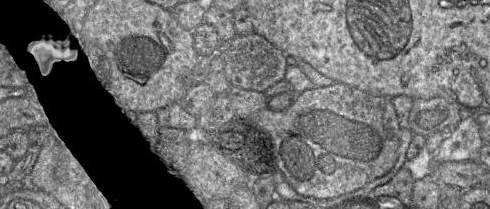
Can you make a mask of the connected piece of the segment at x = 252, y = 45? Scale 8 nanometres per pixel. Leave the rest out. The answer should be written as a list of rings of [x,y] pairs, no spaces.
[[[255,32],[249,35],[236,35],[231,40],[221,42],[216,54],[223,59],[226,78],[234,87],[264,93],[285,78],[285,54]]]

